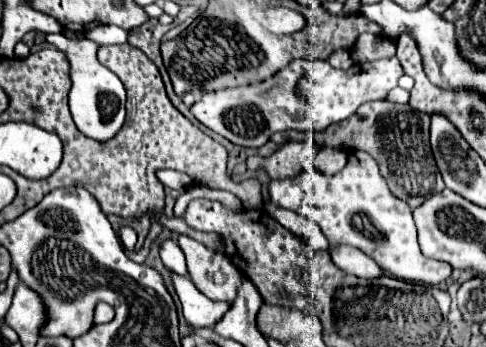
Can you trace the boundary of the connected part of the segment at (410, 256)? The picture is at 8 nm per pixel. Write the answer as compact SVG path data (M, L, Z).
M346 150L346 154L348 162L338 174L326 176L316 166L310 166L308 170L286 178L286 182L272 182L268 186L270 202L314 220L322 228L330 246L354 246L374 258L386 274L398 280L430 286L446 282L454 268L448 262L432 260L422 254L412 220L412 208L390 192L376 160L372 160L364 150Z

